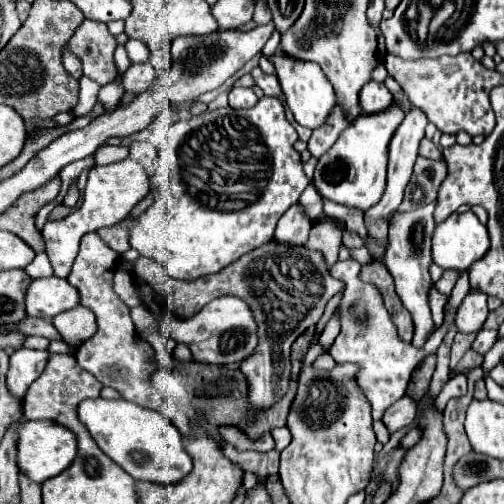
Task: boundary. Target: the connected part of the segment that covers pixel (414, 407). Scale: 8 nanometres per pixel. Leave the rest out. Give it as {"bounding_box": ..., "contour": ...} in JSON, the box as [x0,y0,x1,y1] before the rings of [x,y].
{"bounding_box":[382,396,418,434],"contour":[[[402,396],[396,404],[392,404],[384,412],[382,422],[388,428],[388,432],[394,434],[396,430],[410,426],[414,422],[414,418],[416,418],[416,412],[418,412],[418,402],[416,400],[410,400],[408,396]]]}

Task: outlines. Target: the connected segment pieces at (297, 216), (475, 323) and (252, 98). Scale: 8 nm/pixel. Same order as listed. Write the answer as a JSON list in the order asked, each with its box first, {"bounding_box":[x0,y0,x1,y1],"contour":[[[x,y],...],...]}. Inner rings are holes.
[{"bounding_box":[274,204,310,246],"contour":[[[294,204],[280,218],[276,232],[274,232],[274,240],[278,244],[286,244],[286,246],[300,246],[308,240],[308,232],[310,232],[310,220],[304,216],[302,208],[298,204]]]},{"bounding_box":[456,290,488,332],"contour":[[[470,290],[462,304],[456,310],[456,326],[460,332],[478,332],[482,330],[482,324],[488,316],[488,308],[486,308],[486,294],[482,294],[480,290]]]},{"bounding_box":[228,88,258,108],"contour":[[[232,88],[230,96],[228,96],[228,104],[232,108],[252,108],[258,102],[256,94],[252,88]]]}]

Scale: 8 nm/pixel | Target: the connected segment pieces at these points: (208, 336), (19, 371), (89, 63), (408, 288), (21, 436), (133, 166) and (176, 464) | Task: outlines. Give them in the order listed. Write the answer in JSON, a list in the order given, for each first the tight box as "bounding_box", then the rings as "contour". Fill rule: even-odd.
[{"bounding_box":[158,296,258,366],"contour":[[[222,296],[212,300],[188,320],[160,320],[158,328],[168,338],[188,344],[194,360],[216,366],[240,362],[248,358],[258,346],[258,324],[254,320],[254,314],[250,306],[236,296]]]},{"bounding_box":[6,348,50,398],"contour":[[[20,348],[10,356],[10,370],[6,382],[12,394],[16,394],[16,398],[22,398],[26,394],[28,386],[42,374],[48,358],[50,358],[48,350],[30,348]]]},{"bounding_box":[66,20,118,86],"contour":[[[84,20],[66,48],[80,58],[84,76],[98,82],[100,86],[106,86],[118,76],[112,58],[116,50],[116,40],[114,36],[110,36],[106,24]]]},{"bounding_box":[384,202,436,348],"contour":[[[436,202],[426,204],[426,206],[412,210],[412,212],[404,212],[404,214],[394,212],[392,224],[390,224],[388,250],[384,254],[384,264],[388,266],[388,270],[394,276],[396,292],[402,298],[402,304],[412,314],[412,320],[414,320],[414,326],[416,326],[412,344],[420,346],[420,348],[426,342],[426,336],[434,326],[432,314],[430,314],[430,308],[428,308],[428,288],[432,286],[432,280],[430,280],[430,274],[428,274],[428,266],[432,264],[430,242],[432,242],[432,232],[434,232],[434,226],[436,226],[436,222],[432,218],[434,206],[436,206]]]},{"bounding_box":[18,420,76,484],"contour":[[[24,420],[18,426],[18,468],[22,474],[26,474],[32,482],[42,484],[44,480],[60,474],[62,470],[66,470],[68,464],[72,464],[74,456],[76,456],[76,436],[66,430],[64,426],[56,424],[54,420],[36,420],[36,422],[28,422]]]},{"bounding_box":[42,158,150,278],"contour":[[[126,158],[116,164],[94,166],[88,174],[86,200],[82,202],[80,210],[74,210],[68,218],[64,218],[60,222],[46,222],[46,226],[42,230],[42,236],[46,242],[46,254],[52,262],[54,276],[68,278],[68,274],[72,270],[72,262],[78,254],[80,238],[86,232],[96,232],[102,226],[114,226],[114,224],[122,222],[130,214],[130,210],[150,192],[148,184],[150,184],[150,180],[148,180],[144,168],[136,160]]]},{"bounding_box":[78,398,192,486],"contour":[[[96,398],[84,400],[78,406],[78,418],[88,428],[100,450],[122,466],[122,470],[126,470],[134,480],[172,486],[192,470],[192,458],[184,448],[182,434],[162,412],[142,408],[128,400]]]}]

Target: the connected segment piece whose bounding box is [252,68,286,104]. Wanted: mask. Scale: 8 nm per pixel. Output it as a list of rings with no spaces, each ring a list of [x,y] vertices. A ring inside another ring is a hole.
[[[254,68],[254,70],[252,70],[252,76],[254,76],[256,84],[264,90],[266,96],[274,96],[274,98],[278,98],[282,104],[286,102],[286,100],[284,100],[284,92],[282,92],[282,88],[280,88],[280,82],[278,82],[276,74],[264,74],[260,68]]]

